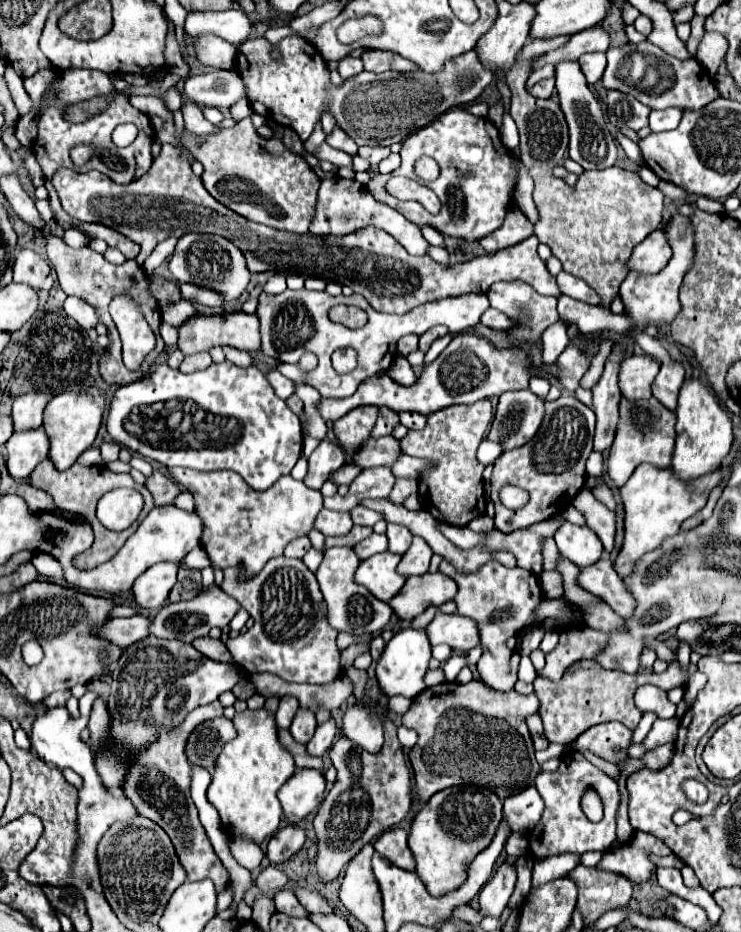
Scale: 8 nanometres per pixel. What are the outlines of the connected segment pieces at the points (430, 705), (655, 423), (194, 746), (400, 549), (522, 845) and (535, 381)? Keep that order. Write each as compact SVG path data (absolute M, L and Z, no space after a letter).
M471 681L467 685L441 683L425 689L423 695L417 695L409 711L403 715L403 725L417 731L419 735L419 741L409 751L419 803L421 805L427 803L429 797L441 789L463 783L485 789L489 787L499 799L507 799L509 795L515 795L533 785L539 773L539 763L535 759L535 749L525 719L537 711L539 711L539 699L535 697L535 693L531 695L521 695L517 691L503 693L487 687L483 681Z
M655 397L635 403L627 403L625 399L621 399L619 411L621 411L621 419L617 425L615 441L611 445L607 473L617 487L623 487L625 481L633 475L635 467L641 463L651 463L657 467L671 465L671 453L675 451L675 413L669 411Z
M217 717L217 719L209 719L207 723L201 723L199 727L195 727L195 731L187 741L189 763L213 771L215 759L221 753L223 743L231 741L235 735L237 733L233 721L229 721L227 717Z
M387 523L387 539L389 539L389 551L403 555L411 547L411 531L407 527L397 525L397 523Z
M511 833L509 839L507 839L507 843L505 843L505 851L511 857L525 855L529 851L527 847L529 847L529 843L527 843L527 837L523 833Z
M531 377L529 379L529 389L539 395L539 397L545 397L547 391L549 391L549 381L543 379L543 377Z

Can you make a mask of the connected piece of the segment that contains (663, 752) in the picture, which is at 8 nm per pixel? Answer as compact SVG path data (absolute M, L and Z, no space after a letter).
M667 743L663 747L657 747L653 751L647 751L641 761L645 769L653 769L659 771L661 767L667 767L667 763L671 763L671 755L673 755L673 743Z

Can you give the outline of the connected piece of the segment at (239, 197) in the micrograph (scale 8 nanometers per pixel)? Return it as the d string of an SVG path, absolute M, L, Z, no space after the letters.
M249 117L241 119L235 127L223 129L217 135L201 139L183 133L183 145L193 153L193 157L203 163L203 185L205 189L227 209L263 223L273 229L283 229L291 233L307 233L311 225L311 215L315 215L315 199L321 179L315 175L311 165L297 153L293 153L283 139L275 137L279 125L273 125L273 137L261 137L251 125Z

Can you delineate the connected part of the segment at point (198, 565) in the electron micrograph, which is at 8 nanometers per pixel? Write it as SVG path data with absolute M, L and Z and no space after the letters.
M195 547L191 553L187 553L183 563L189 569L205 569L205 567L209 567L209 559L207 559L207 553L203 551L203 547Z

